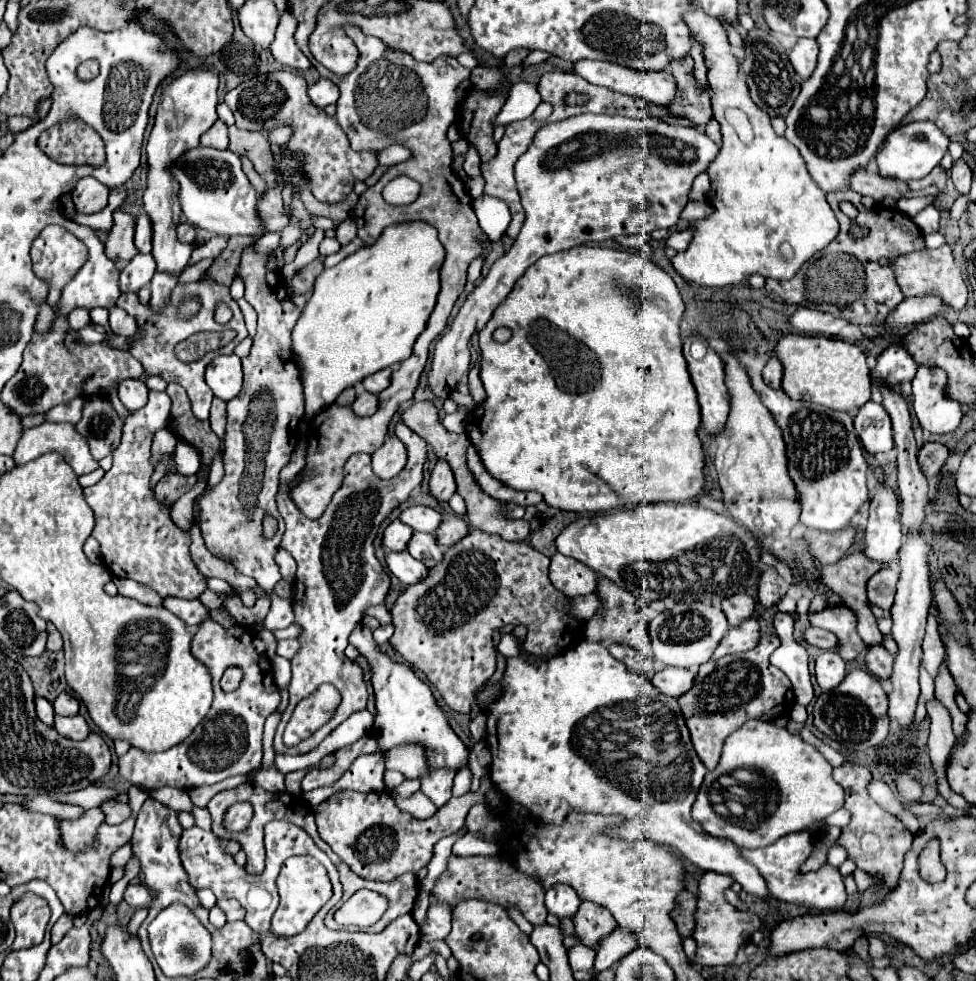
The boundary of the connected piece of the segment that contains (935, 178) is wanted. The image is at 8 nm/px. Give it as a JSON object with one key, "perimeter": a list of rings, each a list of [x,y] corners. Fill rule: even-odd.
{"perimeter":[[[936,167],[930,175],[926,175],[924,179],[918,179],[918,181],[908,181],[908,187],[912,191],[918,191],[918,189],[924,189],[928,185],[938,185],[940,189],[944,189],[946,185],[946,171],[942,171],[940,167]]]}

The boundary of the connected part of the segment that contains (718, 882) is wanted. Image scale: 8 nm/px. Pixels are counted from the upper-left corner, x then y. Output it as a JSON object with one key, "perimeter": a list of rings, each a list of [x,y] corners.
{"perimeter":[[[708,871],[700,879],[700,897],[696,909],[696,931],[694,941],[698,945],[698,955],[692,963],[698,965],[728,965],[734,961],[738,947],[750,939],[754,931],[760,927],[760,919],[752,913],[738,911],[724,899],[724,889],[734,883],[734,877],[726,877],[722,873]]]}

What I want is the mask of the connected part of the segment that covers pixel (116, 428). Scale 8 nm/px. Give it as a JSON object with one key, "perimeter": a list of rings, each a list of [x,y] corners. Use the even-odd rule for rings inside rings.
{"perimeter":[[[92,397],[84,401],[82,417],[76,423],[76,431],[86,439],[92,457],[100,461],[118,447],[122,425],[122,417],[118,417],[118,413],[106,399]]]}

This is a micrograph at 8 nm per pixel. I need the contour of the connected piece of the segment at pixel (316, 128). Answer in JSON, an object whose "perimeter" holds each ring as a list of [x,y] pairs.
{"perimeter":[[[274,71],[270,75],[248,79],[230,93],[226,93],[224,101],[232,109],[236,117],[236,127],[240,129],[266,131],[280,125],[290,125],[294,129],[294,135],[288,141],[288,149],[300,153],[300,161],[306,165],[304,173],[310,179],[312,193],[324,203],[338,203],[346,199],[346,195],[352,191],[354,181],[368,179],[378,167],[374,151],[358,153],[350,149],[346,133],[336,125],[336,119],[328,117],[310,101],[308,85],[300,75]]]}

